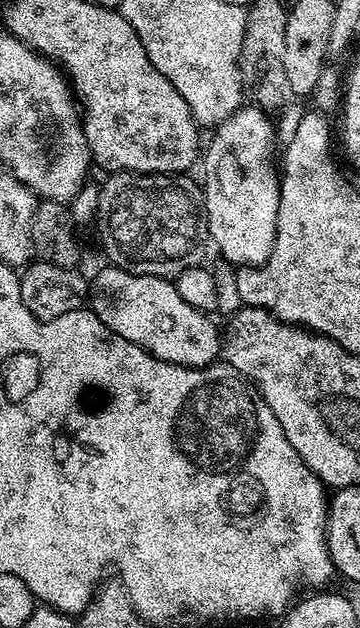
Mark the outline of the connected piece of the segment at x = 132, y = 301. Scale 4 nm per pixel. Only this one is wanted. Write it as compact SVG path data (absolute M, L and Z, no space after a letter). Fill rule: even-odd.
M106 265L103 271L98 271L88 283L88 307L112 333L124 337L124 341L132 341L132 345L140 345L148 354L154 355L160 361L175 363L181 367L207 367L215 362L220 355L220 331L214 328L209 314L197 311L174 288L169 279L161 279L155 275L137 275L125 271L123 267Z

